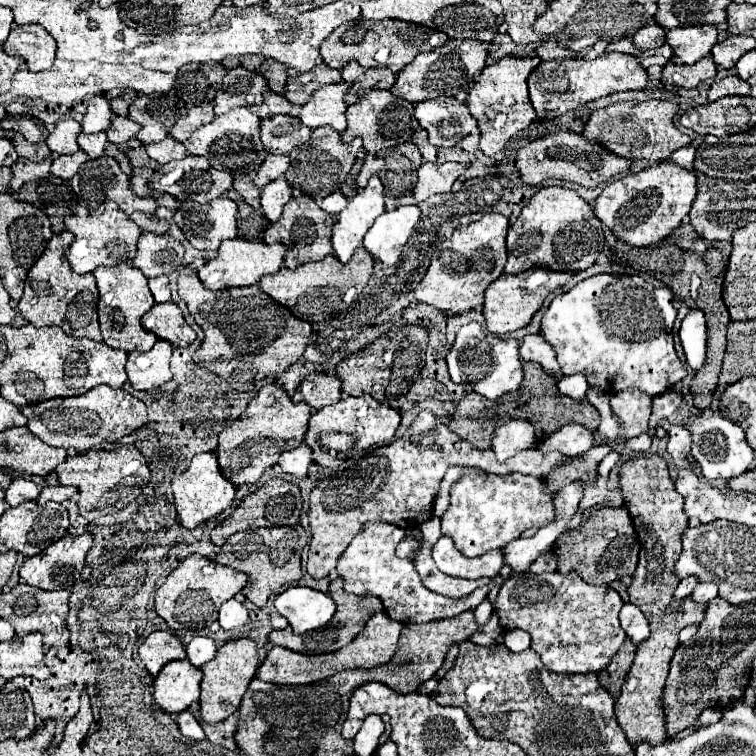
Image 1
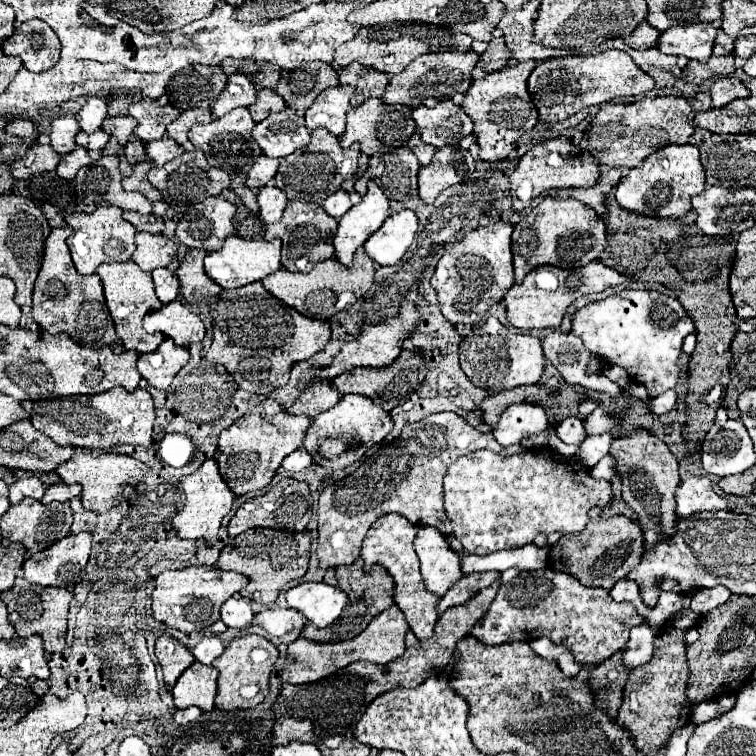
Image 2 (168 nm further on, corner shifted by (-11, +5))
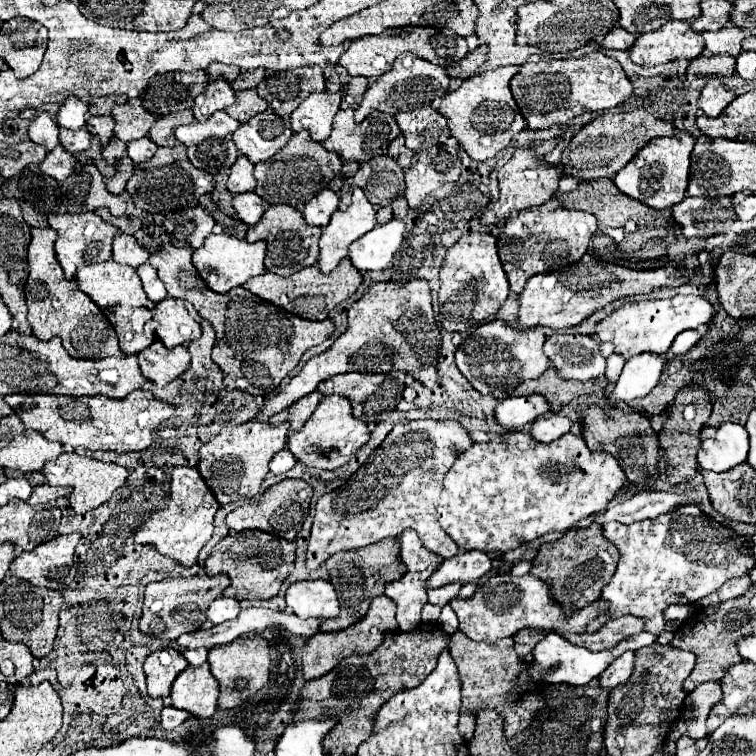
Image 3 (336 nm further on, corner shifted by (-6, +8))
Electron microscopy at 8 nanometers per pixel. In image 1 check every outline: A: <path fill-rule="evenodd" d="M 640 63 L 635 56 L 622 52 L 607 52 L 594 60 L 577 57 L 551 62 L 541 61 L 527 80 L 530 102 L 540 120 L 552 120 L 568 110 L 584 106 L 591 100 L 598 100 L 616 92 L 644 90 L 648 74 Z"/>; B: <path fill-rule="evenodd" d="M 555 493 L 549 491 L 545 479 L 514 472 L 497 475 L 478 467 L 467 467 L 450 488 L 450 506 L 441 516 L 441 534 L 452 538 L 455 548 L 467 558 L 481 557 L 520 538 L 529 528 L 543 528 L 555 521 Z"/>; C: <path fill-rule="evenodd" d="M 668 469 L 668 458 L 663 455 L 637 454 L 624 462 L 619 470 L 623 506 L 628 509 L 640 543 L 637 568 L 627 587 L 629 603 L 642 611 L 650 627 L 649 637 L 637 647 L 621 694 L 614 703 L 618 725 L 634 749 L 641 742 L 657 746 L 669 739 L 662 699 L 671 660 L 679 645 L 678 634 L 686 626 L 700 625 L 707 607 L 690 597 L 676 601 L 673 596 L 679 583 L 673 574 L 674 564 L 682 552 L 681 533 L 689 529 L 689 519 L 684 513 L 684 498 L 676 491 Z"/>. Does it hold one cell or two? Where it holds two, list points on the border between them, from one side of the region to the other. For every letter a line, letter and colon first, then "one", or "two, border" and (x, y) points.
A: one
B: one
C: one

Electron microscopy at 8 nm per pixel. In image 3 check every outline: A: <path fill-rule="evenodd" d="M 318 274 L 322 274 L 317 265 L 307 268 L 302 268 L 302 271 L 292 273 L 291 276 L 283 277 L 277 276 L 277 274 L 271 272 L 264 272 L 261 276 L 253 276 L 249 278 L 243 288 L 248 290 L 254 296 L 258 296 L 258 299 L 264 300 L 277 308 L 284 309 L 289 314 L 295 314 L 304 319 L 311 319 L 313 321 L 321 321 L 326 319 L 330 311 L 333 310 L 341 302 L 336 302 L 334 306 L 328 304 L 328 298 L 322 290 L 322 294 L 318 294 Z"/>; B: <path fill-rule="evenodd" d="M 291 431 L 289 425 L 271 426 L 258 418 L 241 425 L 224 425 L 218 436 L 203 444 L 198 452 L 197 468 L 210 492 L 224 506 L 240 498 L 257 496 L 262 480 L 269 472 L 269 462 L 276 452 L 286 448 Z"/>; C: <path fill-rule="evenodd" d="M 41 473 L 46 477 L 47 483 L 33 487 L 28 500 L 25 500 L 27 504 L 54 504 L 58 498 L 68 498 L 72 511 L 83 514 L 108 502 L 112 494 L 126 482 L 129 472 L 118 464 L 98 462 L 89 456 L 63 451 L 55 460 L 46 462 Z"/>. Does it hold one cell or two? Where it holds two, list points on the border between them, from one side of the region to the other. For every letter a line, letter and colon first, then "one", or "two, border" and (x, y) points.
A: one
B: one
C: two, border (47, 482), (49, 485), (54, 486), (67, 485), (70, 488), (69, 497)

